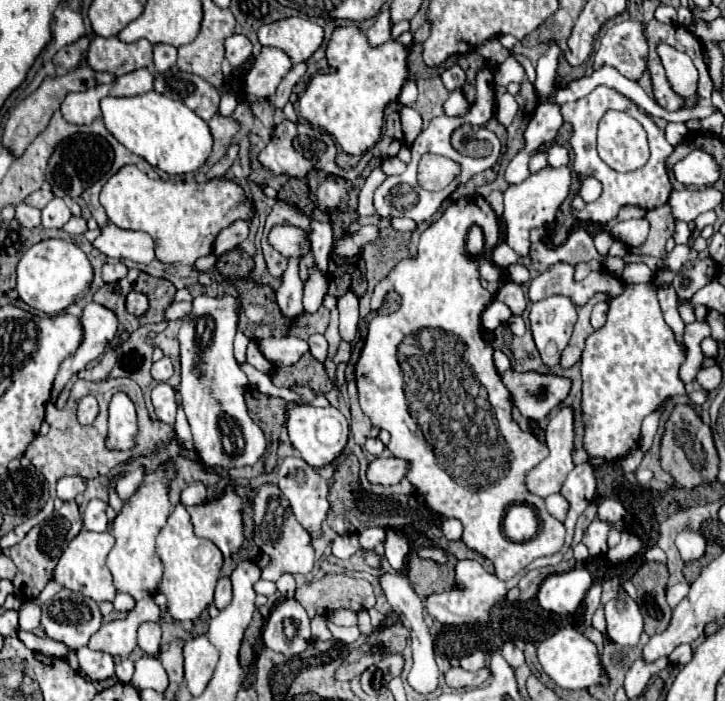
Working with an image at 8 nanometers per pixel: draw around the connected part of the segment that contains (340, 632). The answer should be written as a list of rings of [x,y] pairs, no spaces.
[[[329,621],[329,629],[331,629],[331,633],[333,633],[333,639],[337,639],[337,641],[341,641],[346,645],[357,641],[359,637],[358,627],[337,627],[337,625],[333,625],[333,623]]]

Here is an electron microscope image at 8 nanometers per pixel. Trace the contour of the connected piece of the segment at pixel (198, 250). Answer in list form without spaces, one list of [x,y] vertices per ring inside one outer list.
[[[125,165],[109,177],[101,191],[101,205],[113,225],[149,233],[155,241],[157,261],[165,265],[191,265],[197,257],[213,251],[215,235],[219,235],[223,227],[229,227],[239,219],[249,221],[255,215],[255,203],[247,199],[243,187],[231,179],[213,177],[203,183],[173,183],[151,179],[135,165]]]

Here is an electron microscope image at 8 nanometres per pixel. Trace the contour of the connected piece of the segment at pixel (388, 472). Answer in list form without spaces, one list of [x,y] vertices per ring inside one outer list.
[[[377,457],[367,465],[367,481],[371,485],[395,485],[405,477],[407,463],[397,457]]]

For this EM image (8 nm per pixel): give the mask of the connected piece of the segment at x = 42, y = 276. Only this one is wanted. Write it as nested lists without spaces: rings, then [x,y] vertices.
[[[45,239],[33,245],[17,265],[17,293],[29,307],[47,315],[57,315],[73,301],[83,297],[93,281],[93,269],[87,255],[73,243],[63,239]]]

